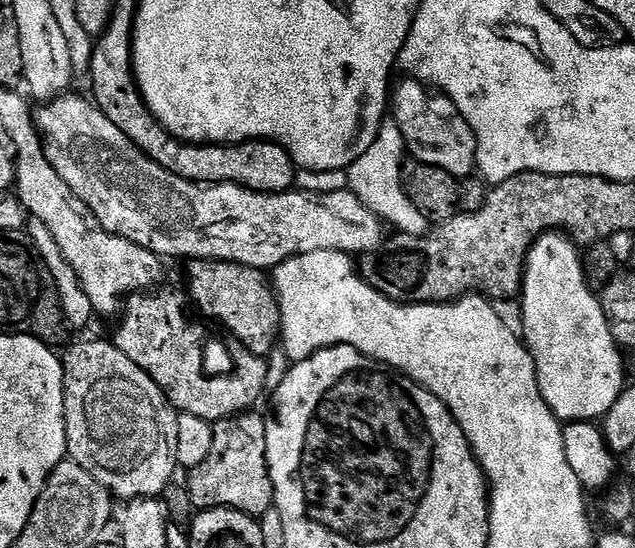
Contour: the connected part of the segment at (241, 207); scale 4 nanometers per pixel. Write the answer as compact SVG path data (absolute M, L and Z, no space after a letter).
M67 92L57 98L49 99L45 104L39 106L42 107L37 107L36 121L38 133L42 136L42 147L48 156L48 160L56 168L56 172L60 172L60 178L72 188L72 192L76 192L76 196L80 196L80 200L84 200L84 204L88 204L88 208L96 216L96 220L100 220L100 224L105 230L126 240L132 240L132 244L140 244L140 248L148 248L163 259L186 258L185 260L201 260L203 258L212 258L219 262L239 262L242 266L251 266L263 272L270 272L284 260L297 258L299 254L339 250L341 254L361 256L370 250L374 250L377 246L381 246L384 241L384 233L382 234L383 219L374 214L356 195L351 194L349 189L341 190L340 192L317 194L316 192L291 188L285 190L283 194L261 194L255 190L245 190L243 186L237 186L231 182L217 184L189 182L180 176L169 174L159 162L154 162L140 148L136 148L136 144L132 144L132 140L128 140L128 136L124 136L124 132L120 132L120 128L116 128L116 124L112 124L112 120L108 120L108 116L104 116L102 109L94 105L89 97L77 98L74 92Z

